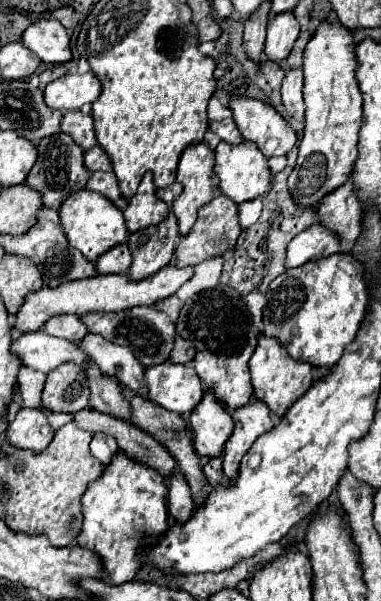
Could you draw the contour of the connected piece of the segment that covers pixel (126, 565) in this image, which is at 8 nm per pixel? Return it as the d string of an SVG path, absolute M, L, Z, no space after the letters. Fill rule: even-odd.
M124 452L116 454L112 464L104 468L104 476L92 482L82 496L84 524L76 536L76 544L92 550L100 556L104 572L108 572L102 582L106 584L126 584L134 580L142 566L140 550L154 544L168 528L168 516L172 522L186 522L192 516L192 494L186 478L178 472L168 480L158 476L152 468L136 464ZM168 498L168 508L166 508Z

